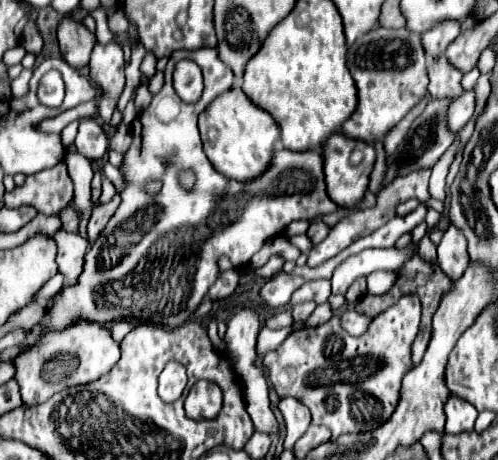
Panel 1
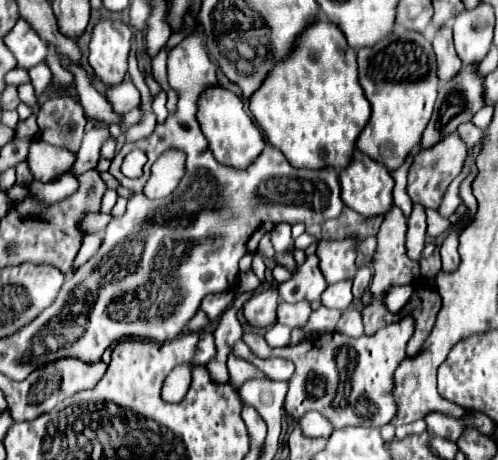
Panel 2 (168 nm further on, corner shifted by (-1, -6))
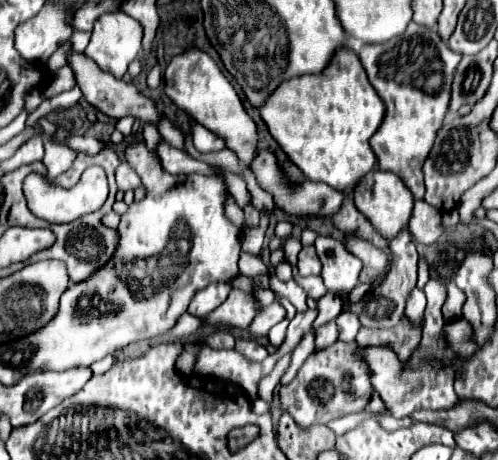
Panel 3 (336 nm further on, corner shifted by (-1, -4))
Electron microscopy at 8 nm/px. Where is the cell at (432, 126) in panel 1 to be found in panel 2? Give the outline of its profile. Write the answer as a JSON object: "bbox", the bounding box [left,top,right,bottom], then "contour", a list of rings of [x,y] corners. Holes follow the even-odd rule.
{"bbox":[420,66,482,150],"contour":[[[464,66],[456,78],[452,78],[446,84],[440,84],[432,118],[420,140],[420,150],[428,146],[436,146],[436,142],[444,140],[448,134],[454,134],[458,126],[472,120],[474,112],[478,112],[480,108],[482,108],[482,78],[474,74],[474,66]]]}

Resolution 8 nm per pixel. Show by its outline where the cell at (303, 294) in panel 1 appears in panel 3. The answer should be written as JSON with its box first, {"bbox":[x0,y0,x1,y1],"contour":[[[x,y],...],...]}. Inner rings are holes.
{"bbox":[298,246,320,276],"contour":[[[304,246],[300,250],[298,256],[298,272],[300,276],[312,276],[312,274],[320,274],[320,260],[316,256],[316,248],[314,246]]]}

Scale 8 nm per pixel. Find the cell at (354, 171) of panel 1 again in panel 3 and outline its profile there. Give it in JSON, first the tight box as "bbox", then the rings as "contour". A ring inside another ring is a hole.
{"bbox":[354,170,414,242],"contour":[[[374,170],[354,188],[354,204],[368,218],[368,222],[374,226],[374,230],[378,230],[382,234],[382,238],[386,238],[390,242],[400,234],[400,230],[408,228],[412,208],[414,208],[414,196],[404,186],[404,182],[398,176],[394,176],[392,172]]]}

